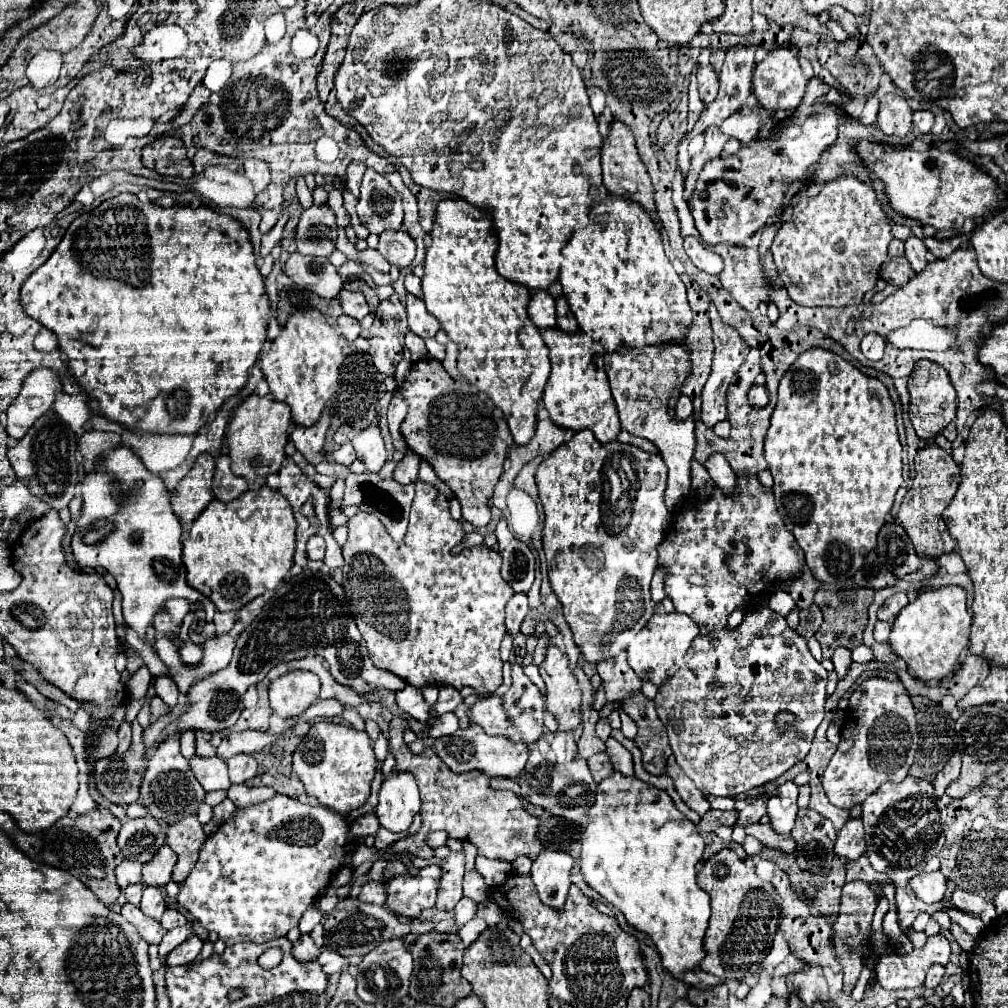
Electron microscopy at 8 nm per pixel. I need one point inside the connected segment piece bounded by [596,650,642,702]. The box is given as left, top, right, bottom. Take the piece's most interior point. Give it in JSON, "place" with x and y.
{"place":[619,679]}

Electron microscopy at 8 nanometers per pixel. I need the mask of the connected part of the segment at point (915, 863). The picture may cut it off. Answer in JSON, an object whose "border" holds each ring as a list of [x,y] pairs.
{"border":[[[906,776],[902,782],[884,782],[878,792],[870,794],[862,802],[862,820],[866,830],[866,856],[870,858],[874,870],[886,872],[888,878],[896,884],[895,902],[897,906],[898,924],[902,928],[912,928],[912,922],[918,914],[937,911],[948,912],[948,916],[960,924],[964,932],[970,936],[980,936],[984,924],[980,918],[952,910],[942,902],[924,904],[912,895],[908,880],[920,874],[930,856],[936,856],[944,844],[944,828],[946,828],[946,804],[942,798],[938,800],[930,782],[914,776]]]}

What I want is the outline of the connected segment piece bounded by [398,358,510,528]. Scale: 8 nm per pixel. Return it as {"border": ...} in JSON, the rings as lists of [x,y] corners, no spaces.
{"border":[[[436,358],[414,362],[408,380],[398,392],[408,402],[408,414],[400,426],[404,442],[414,454],[424,458],[454,492],[462,504],[462,520],[474,528],[484,528],[490,522],[488,504],[508,454],[510,432],[506,420],[496,418],[496,414],[492,416],[484,394],[464,394],[462,382],[452,380]]]}

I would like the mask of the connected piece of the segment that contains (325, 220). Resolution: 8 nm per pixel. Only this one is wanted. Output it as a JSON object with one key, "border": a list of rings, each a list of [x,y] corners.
{"border":[[[328,204],[302,210],[294,242],[304,256],[330,256],[336,250],[336,214]]]}

